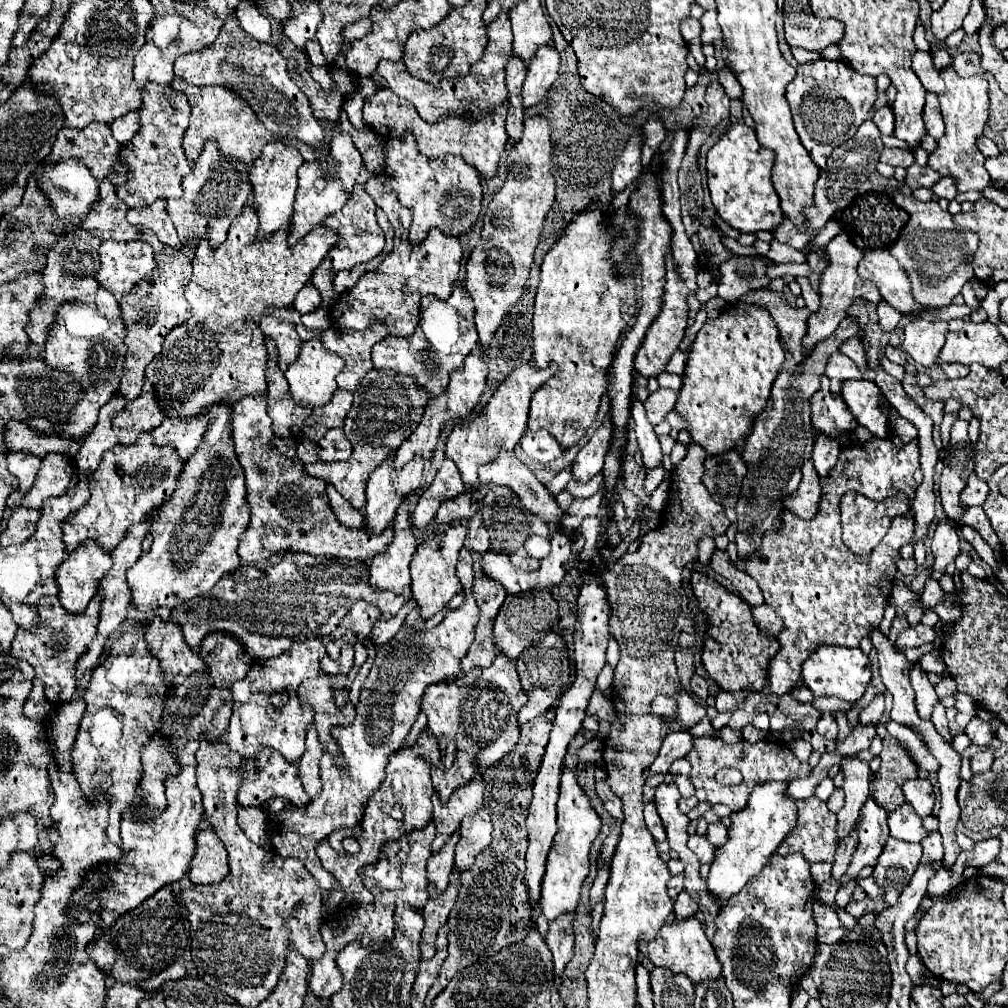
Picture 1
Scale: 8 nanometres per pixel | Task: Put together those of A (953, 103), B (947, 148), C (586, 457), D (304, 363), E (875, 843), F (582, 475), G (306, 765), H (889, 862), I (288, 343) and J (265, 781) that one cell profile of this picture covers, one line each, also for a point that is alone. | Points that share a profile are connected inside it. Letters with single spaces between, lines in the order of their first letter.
A B
C F
D
E
G
H
I
J

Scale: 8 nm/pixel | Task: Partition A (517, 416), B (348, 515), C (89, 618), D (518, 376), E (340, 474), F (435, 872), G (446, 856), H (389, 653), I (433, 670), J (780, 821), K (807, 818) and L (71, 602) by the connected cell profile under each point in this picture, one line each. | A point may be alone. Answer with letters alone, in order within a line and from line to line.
A D
B
C
E
F G
H I
J
K
L

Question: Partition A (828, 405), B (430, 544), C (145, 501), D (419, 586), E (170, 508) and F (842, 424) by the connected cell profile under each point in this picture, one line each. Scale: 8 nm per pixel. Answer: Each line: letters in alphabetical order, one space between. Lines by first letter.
A F
B D
C
E

